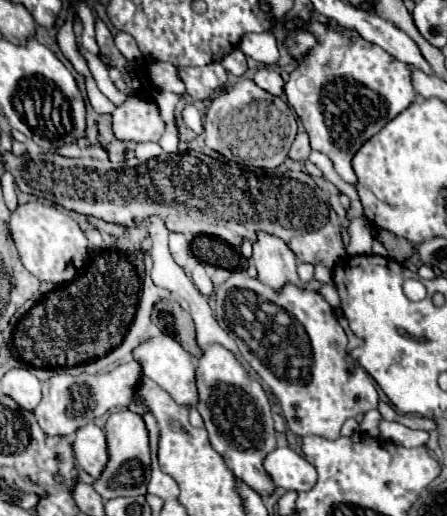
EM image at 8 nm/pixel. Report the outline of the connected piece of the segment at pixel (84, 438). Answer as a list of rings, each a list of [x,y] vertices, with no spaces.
[[[86,424],[76,432],[72,448],[80,468],[92,478],[100,478],[100,472],[104,472],[108,464],[108,442],[104,432],[96,424]]]

